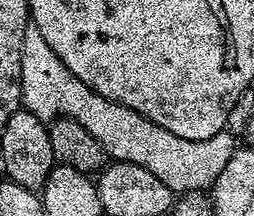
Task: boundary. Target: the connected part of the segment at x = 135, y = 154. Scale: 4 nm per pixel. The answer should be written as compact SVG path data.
M30 23L24 30L20 74L22 75L22 108L25 111L36 114L36 118L47 122L53 122L64 116L80 122L80 126L84 126L84 130L88 130L88 134L92 134L92 138L96 138L96 142L104 146L106 155L111 161L123 160L129 164L144 166L144 170L152 170L152 174L156 174L156 178L160 178L160 182L164 182L164 186L171 188L175 194L202 194L213 188L216 178L220 178L220 170L228 166L228 158L232 158L234 153L236 141L229 131L218 132L207 140L180 138L177 134L164 130L164 126L156 126L156 122L136 114L136 110L96 94L88 86L84 86L84 82L80 82L80 78L76 78L76 74L72 74L72 70L68 70L64 62L60 62L60 58L56 58L56 50L52 50L52 46L44 42L44 34L40 34L40 30L34 23Z

